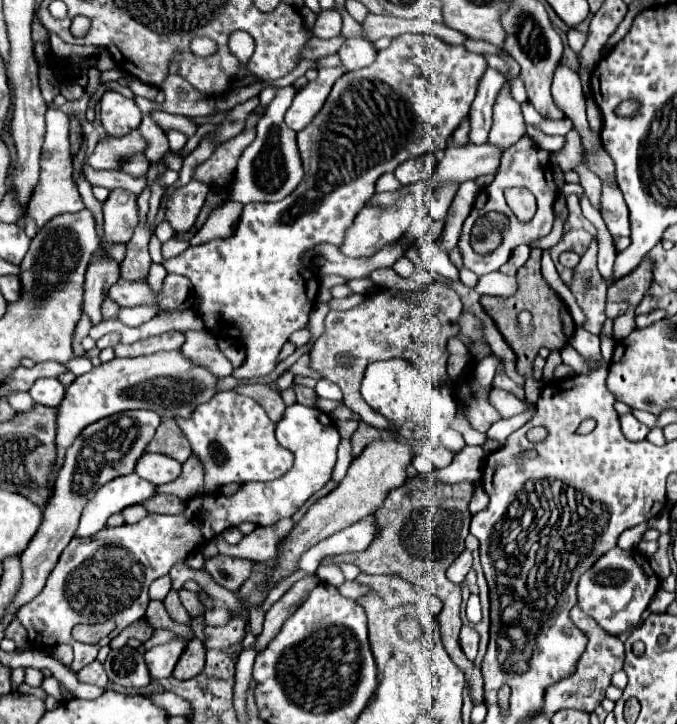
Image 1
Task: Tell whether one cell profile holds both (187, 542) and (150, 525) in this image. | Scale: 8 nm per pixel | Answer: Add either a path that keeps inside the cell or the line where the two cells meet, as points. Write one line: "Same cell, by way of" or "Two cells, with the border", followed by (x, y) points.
Same cell, by way of (171, 544)

